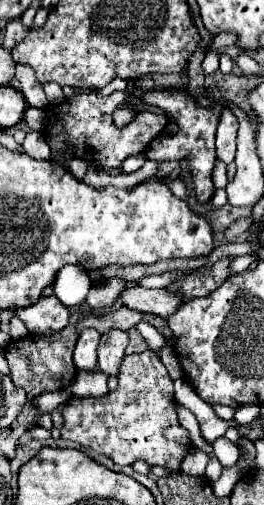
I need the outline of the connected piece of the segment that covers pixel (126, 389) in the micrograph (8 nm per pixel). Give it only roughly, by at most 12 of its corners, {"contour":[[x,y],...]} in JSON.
{"contour":[[156,352],[124,356],[118,388],[70,398],[62,438],[180,472],[190,434]]}

